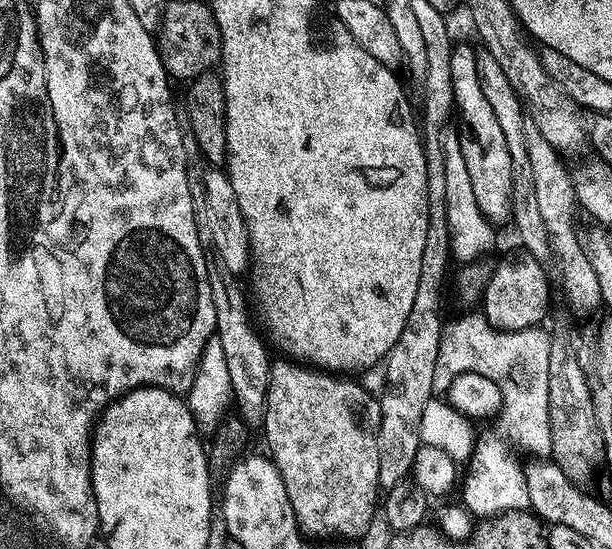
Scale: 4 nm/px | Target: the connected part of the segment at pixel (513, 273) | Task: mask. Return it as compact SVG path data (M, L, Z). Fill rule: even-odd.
M520 251L520 256L511 256L494 265L491 281L481 301L482 315L501 332L520 332L526 328L542 325L543 315L551 304L551 288L547 285L547 272L542 268L540 257Z

